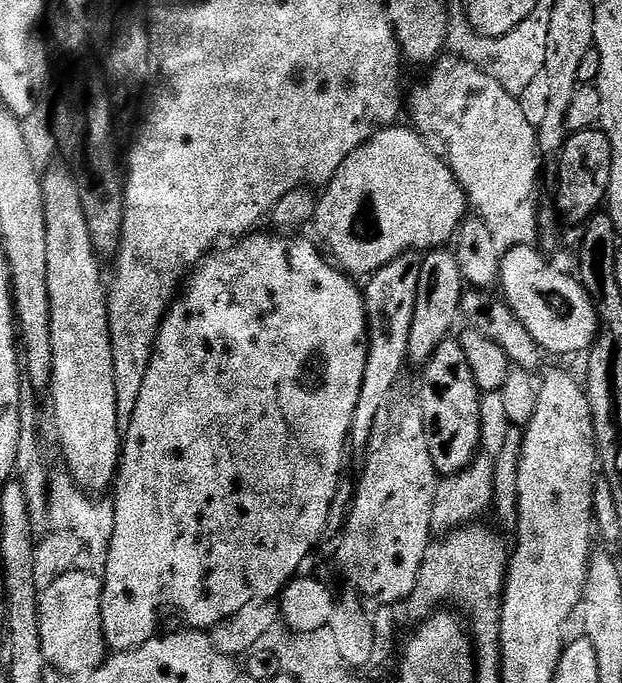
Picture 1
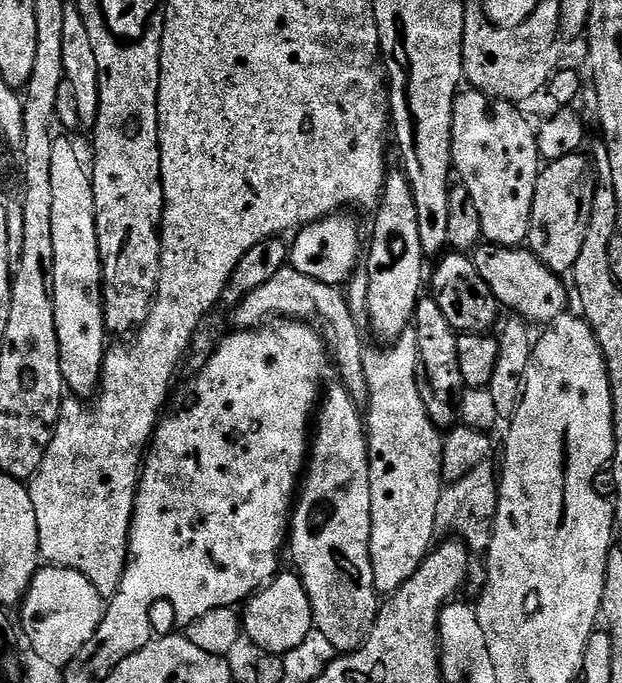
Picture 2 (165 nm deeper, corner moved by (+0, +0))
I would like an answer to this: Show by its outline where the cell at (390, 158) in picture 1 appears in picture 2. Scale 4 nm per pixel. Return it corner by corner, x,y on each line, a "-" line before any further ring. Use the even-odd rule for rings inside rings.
348,214
324,216
313,224
303,225
290,240
288,250
290,267
307,278
317,279
318,282
337,286
347,285
357,271
356,263
359,260
361,263
362,244
360,248
359,226
344,215

